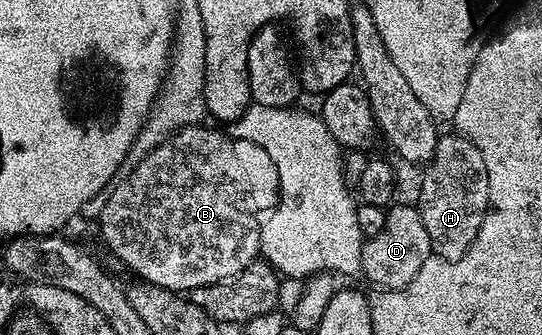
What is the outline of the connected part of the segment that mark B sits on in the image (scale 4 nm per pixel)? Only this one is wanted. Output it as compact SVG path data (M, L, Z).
M206 127L181 128L165 144L161 144L156 150L152 150L152 154L148 154L144 158L144 162L140 162L140 166L133 168L126 178L117 181L109 189L109 196L100 219L103 234L108 239L114 240L115 254L136 275L142 276L138 278L141 278L147 284L154 285L155 288L167 288L179 294L189 294L193 288L215 284L221 280L230 280L236 274L244 271L252 261L259 259L263 225L260 217L269 213L275 207L276 193L278 192L278 171L272 162L272 158L268 158L268 150L264 150L247 140L235 140L229 134L221 136L220 133L213 132L212 129Z

